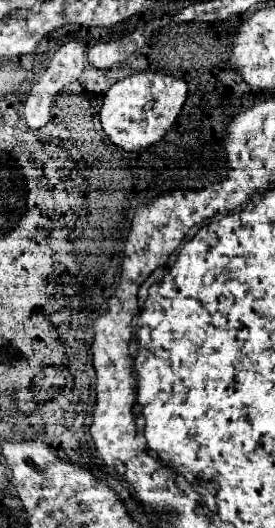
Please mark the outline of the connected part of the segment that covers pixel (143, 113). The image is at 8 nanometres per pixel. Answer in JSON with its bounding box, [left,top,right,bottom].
[102,72,188,150]

